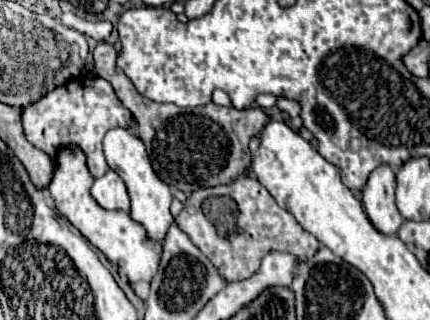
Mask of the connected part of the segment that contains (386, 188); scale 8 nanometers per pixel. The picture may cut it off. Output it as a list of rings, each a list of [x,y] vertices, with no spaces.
[[[383,165],[371,173],[363,191],[363,209],[377,231],[397,235],[403,217],[395,207],[395,173],[391,167]]]

